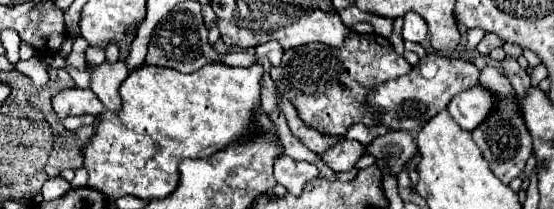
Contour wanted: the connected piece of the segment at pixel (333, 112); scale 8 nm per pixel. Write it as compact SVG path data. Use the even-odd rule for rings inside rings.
M354 32L354 36L348 36L340 48L314 42L286 50L282 64L270 68L270 76L284 98L294 104L306 126L316 128L322 134L346 134L350 126L360 122L368 128L376 128L378 124L370 120L370 112L362 108L362 100L366 100L368 88L372 90L374 86L408 74L410 70L410 64L394 52L388 38Z

